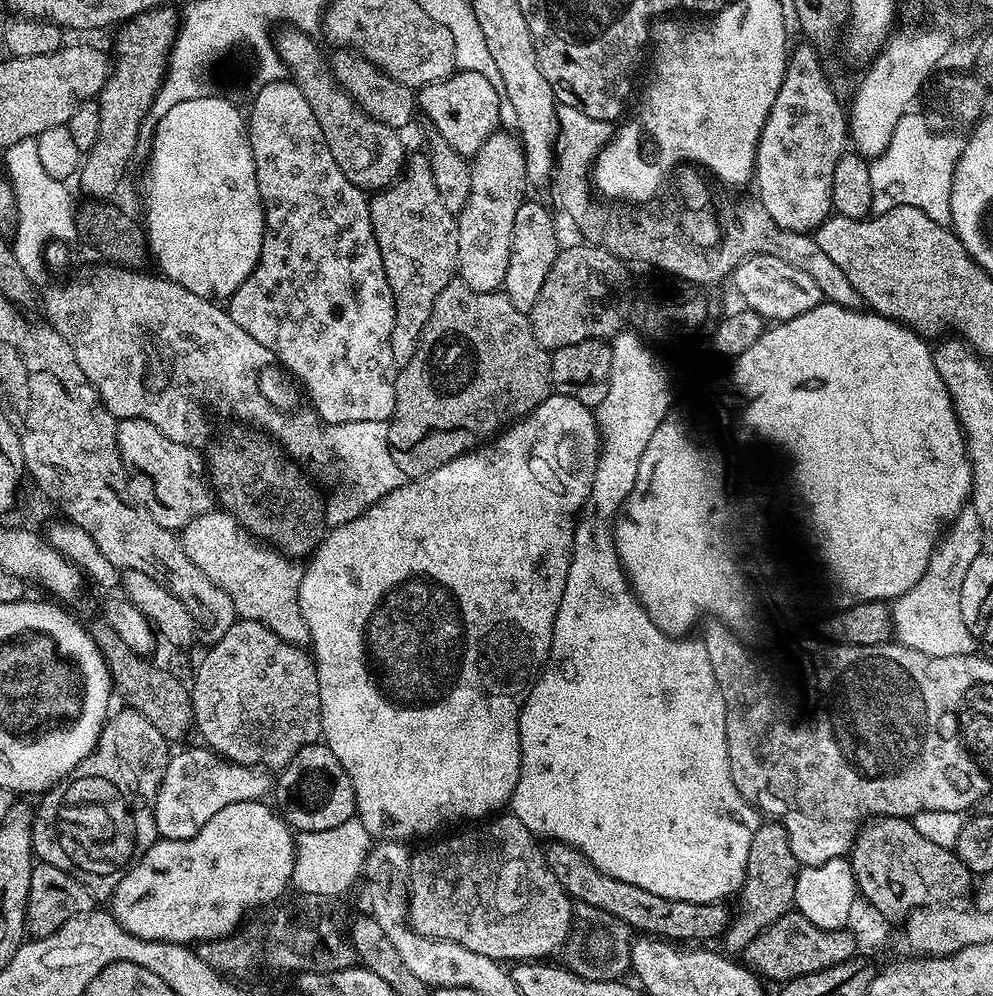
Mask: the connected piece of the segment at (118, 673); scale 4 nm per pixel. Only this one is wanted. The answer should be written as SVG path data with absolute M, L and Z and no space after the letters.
M97 618L93 624L90 624L90 631L98 650L108 664L108 673L112 676L115 695L119 699L121 696L127 707L138 710L138 714L150 718L150 722L158 726L158 730L169 742L176 742L188 731L190 733L193 731L192 693L185 681L183 684L174 673L167 672L164 668L155 668L150 662L151 659L145 658L126 646L105 619Z

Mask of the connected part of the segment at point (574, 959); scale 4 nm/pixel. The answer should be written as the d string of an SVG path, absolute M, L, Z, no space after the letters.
M580 904L574 912L574 931L562 952L563 963L574 974L587 980L619 980L627 977L632 967L633 936L633 929L618 918L589 904Z

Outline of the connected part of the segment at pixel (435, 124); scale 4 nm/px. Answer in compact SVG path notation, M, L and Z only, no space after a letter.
M457 70L444 80L425 84L415 93L415 97L419 111L424 111L425 118L432 123L431 131L446 138L446 142L450 142L450 146L454 146L454 150L466 158L482 150L486 138L490 138L490 134L501 127L501 93L490 86L482 74Z

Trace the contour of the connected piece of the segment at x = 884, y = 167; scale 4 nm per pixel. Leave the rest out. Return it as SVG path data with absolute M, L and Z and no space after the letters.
M905 114L898 126L894 126L894 138L890 138L890 146L886 146L884 153L868 165L873 205L916 206L934 222L951 225L950 186L961 147L961 141L956 141L950 133L931 132L926 125L915 124L911 115Z

